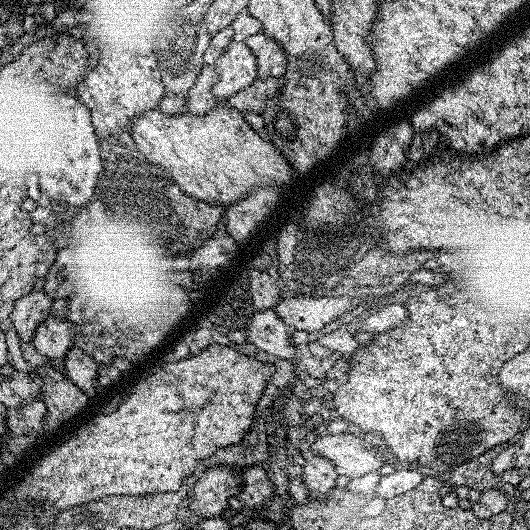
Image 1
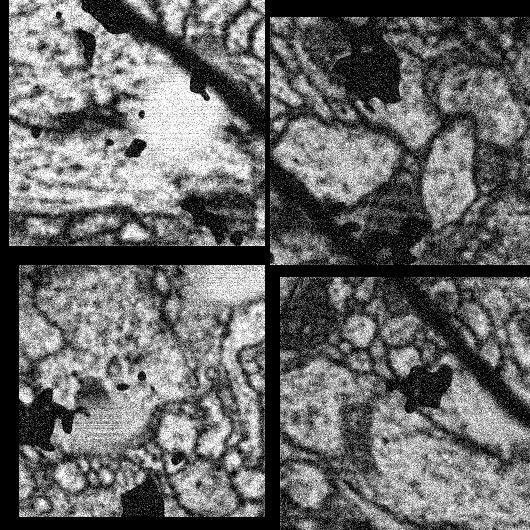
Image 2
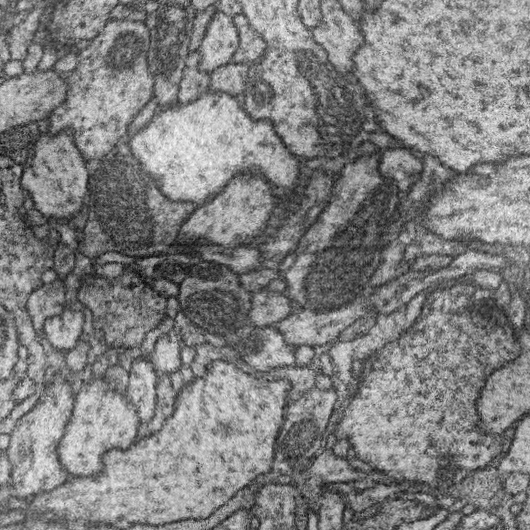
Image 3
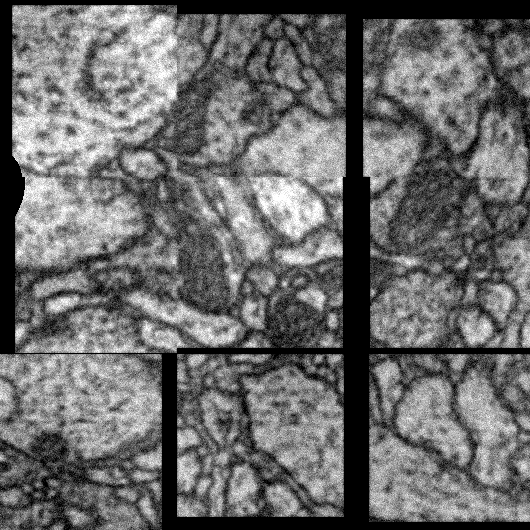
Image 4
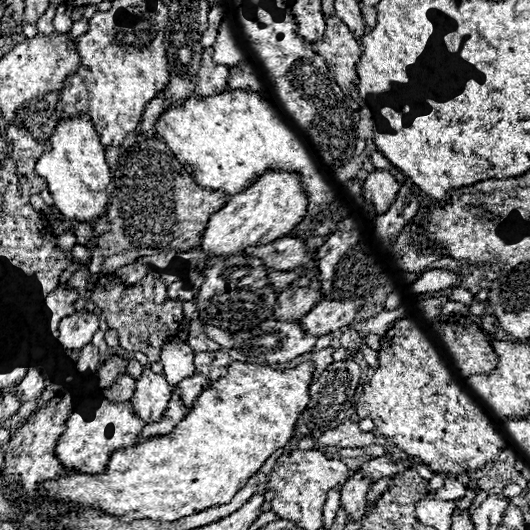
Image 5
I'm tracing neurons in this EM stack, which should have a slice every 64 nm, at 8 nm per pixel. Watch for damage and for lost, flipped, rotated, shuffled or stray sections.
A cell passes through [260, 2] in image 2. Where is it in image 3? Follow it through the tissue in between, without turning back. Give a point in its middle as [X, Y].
[229, 5]

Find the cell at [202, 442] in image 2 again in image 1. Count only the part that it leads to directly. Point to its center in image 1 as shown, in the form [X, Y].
[319, 477]

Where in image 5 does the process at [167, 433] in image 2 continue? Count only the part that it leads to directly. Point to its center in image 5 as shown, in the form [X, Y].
[349, 435]

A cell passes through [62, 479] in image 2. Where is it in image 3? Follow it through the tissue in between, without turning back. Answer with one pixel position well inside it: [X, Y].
[480, 520]

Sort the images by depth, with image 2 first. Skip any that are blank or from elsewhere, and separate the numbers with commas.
2, 1, 4, 3, 5

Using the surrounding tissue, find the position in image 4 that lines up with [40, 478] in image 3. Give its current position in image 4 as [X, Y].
[490, 473]

